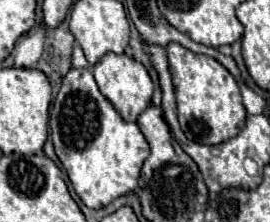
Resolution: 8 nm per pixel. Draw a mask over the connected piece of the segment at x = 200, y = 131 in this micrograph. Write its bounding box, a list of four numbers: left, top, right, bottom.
[165,43,247,145]

